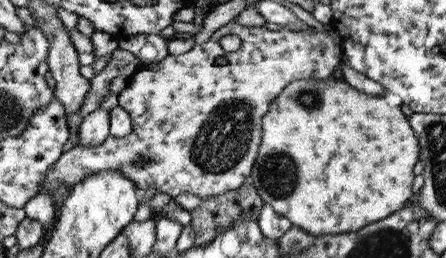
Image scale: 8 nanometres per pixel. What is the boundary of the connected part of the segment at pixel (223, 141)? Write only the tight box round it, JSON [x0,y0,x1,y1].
[38,21,343,199]

